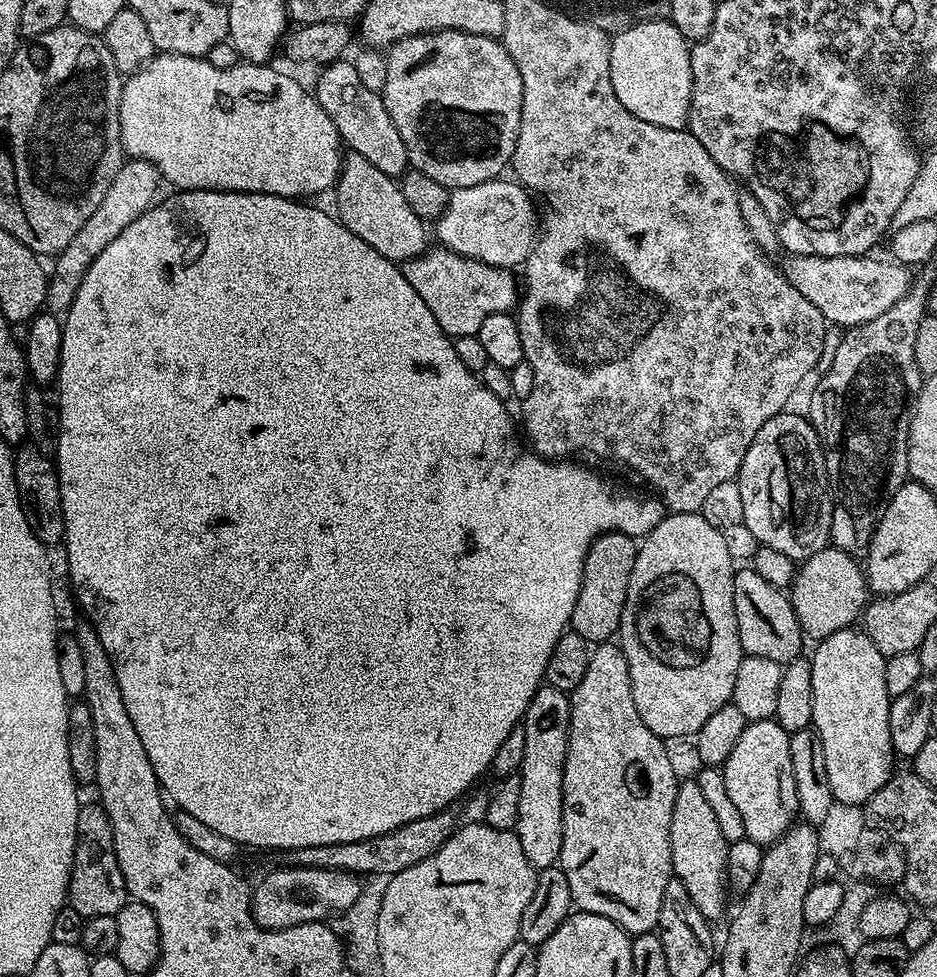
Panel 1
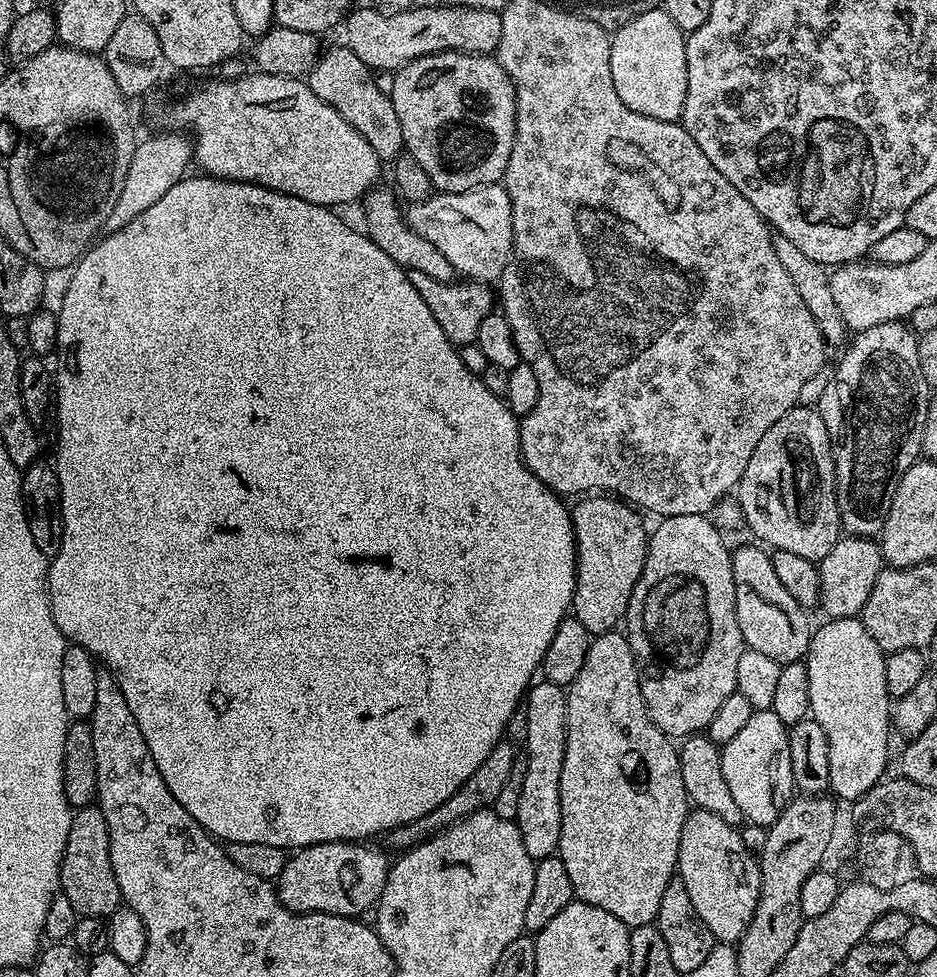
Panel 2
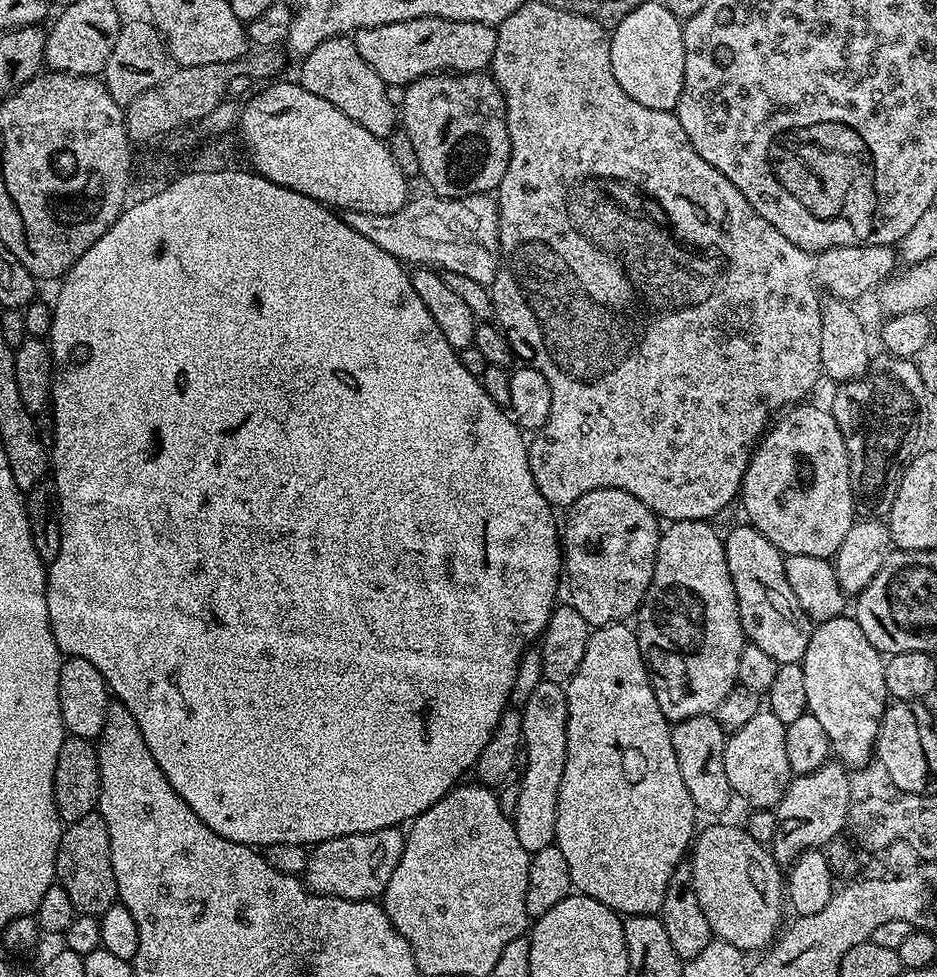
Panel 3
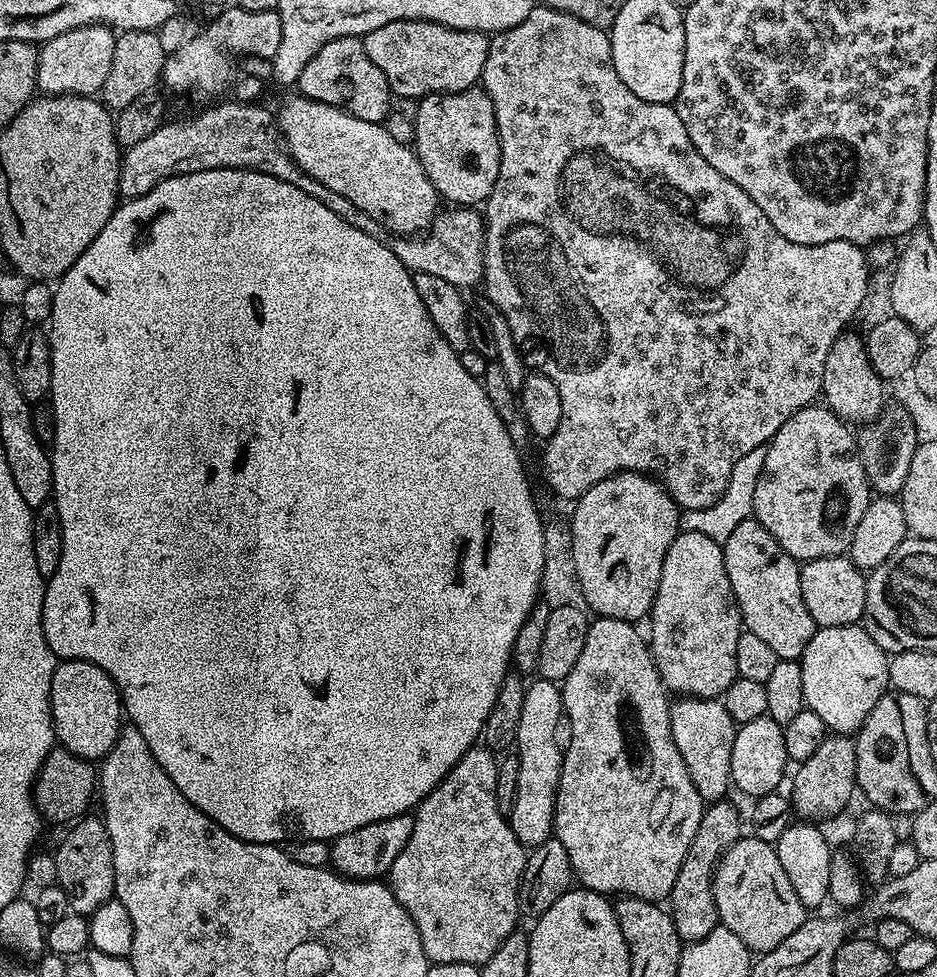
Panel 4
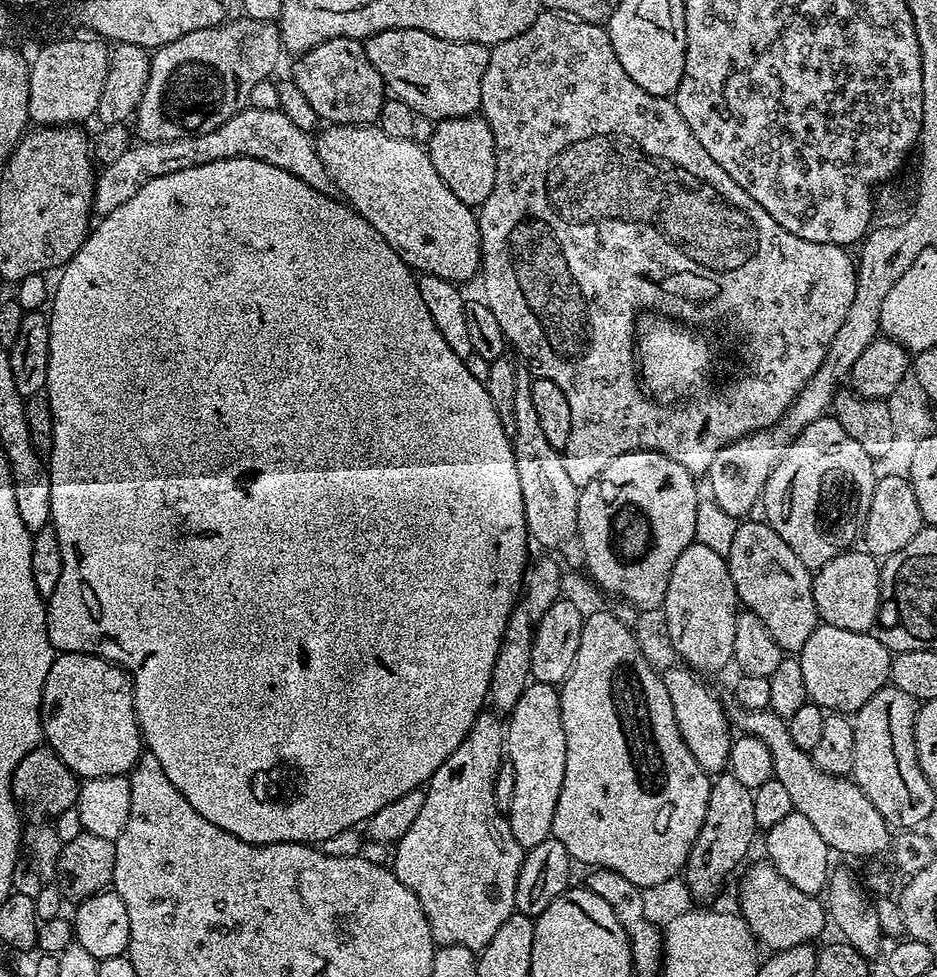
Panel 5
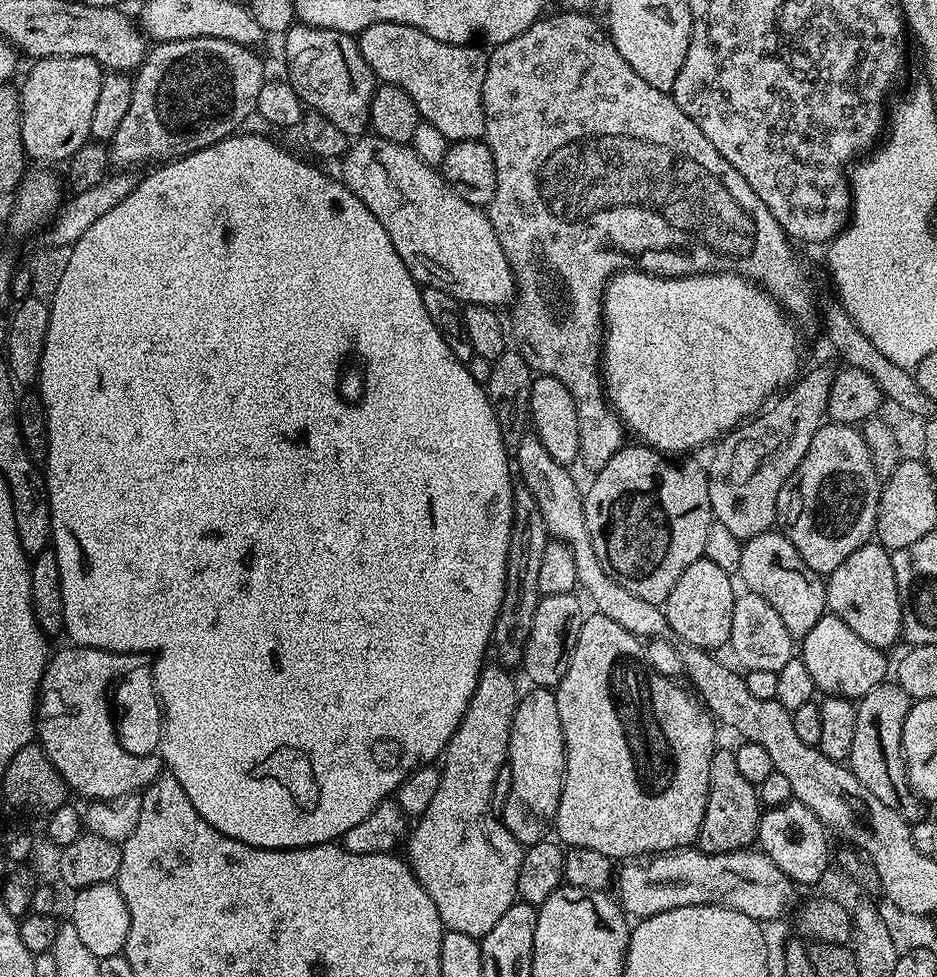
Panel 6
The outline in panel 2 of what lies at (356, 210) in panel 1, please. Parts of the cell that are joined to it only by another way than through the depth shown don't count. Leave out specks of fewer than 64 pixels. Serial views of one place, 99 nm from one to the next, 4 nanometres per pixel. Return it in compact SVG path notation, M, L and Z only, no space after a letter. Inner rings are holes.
M377 186L364 197L362 207L364 207L364 220L368 223L366 234L378 246L378 250L390 254L390 258L394 258L394 262L398 262L401 266L406 266L408 272L426 274L429 278L434 278L436 282L453 282L457 279L458 274L454 266L446 262L442 250L438 250L438 246L433 246L431 242L423 240L408 225L402 208L400 212L402 204L395 191L387 192L383 186Z

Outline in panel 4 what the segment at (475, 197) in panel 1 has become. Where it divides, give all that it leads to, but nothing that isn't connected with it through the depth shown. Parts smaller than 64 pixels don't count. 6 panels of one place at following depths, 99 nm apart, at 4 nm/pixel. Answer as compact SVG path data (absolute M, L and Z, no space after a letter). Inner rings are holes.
M220 102L208 106L201 116L188 120L183 124L176 120L173 124L164 122L160 128L147 135L142 142L129 147L123 153L120 162L120 196L131 198L144 196L155 184L171 176L194 174L202 170L215 168L245 168L262 174L270 174L282 182L290 182L290 186L298 186L298 190L306 190L310 198L318 198L322 206L334 210L338 218L350 222L350 226L358 226L358 230L375 233L378 226L374 218L362 214L354 202L346 202L342 194L334 194L327 186L322 186L314 178L310 178L288 155L287 147L282 143L277 121L255 103L239 104L237 102ZM456 206L452 212L441 211L437 215L430 231L427 234L414 236L396 236L391 241L390 247L396 257L406 266L408 271L421 272L422 274L434 274L434 278L443 278L453 286L461 290L469 290L481 283L484 279L484 217L475 207Z

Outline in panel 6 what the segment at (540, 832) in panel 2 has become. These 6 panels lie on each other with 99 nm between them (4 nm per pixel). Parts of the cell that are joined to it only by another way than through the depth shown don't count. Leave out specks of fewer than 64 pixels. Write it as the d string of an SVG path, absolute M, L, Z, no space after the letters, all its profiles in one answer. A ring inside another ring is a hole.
M533 687L516 701L506 765L513 771L513 785L502 819L521 846L537 844L553 831L564 785L564 731L558 718L556 694L550 688Z

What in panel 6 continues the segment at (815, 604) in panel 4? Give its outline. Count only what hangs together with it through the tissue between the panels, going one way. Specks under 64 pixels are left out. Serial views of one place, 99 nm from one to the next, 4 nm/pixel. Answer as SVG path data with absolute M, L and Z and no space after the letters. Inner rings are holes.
M879 542L863 544L838 570L826 578L827 611L842 618L862 642L881 650L888 647L902 636L902 606L898 598L898 582L894 578L892 552Z

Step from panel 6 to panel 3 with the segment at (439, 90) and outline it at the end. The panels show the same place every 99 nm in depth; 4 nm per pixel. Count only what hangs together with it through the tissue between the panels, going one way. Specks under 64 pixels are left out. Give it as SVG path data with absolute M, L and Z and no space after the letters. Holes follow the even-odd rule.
M414 18L406 22L390 22L373 28L357 28L354 39L358 46L358 54L382 78L389 86L407 86L413 84L418 78L433 74L463 74L465 72L484 72L494 58L494 46L496 45L496 28L491 24L482 22L458 22L450 18Z

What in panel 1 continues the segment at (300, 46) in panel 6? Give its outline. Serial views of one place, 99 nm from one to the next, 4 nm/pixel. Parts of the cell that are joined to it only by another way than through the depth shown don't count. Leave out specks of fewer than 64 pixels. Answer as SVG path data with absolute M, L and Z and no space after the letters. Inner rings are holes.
M333 60L331 64L323 65L319 72L314 95L322 110L330 114L330 122L334 122L341 141L351 151L362 154L366 162L378 166L382 174L399 178L409 171L406 142L402 142L402 134L398 134L398 126L394 126L394 118L390 118L390 110L386 110L383 95L370 90L370 86L362 86L362 78L358 78L358 70L354 70L352 60Z

